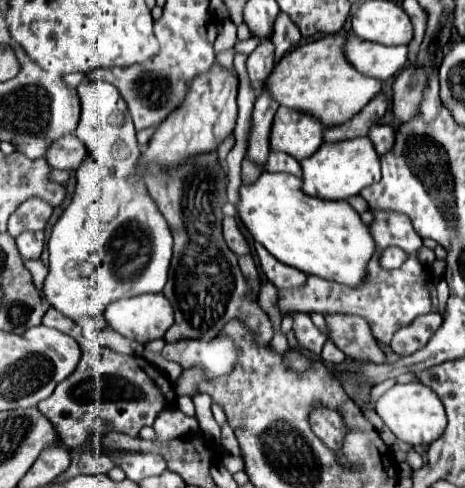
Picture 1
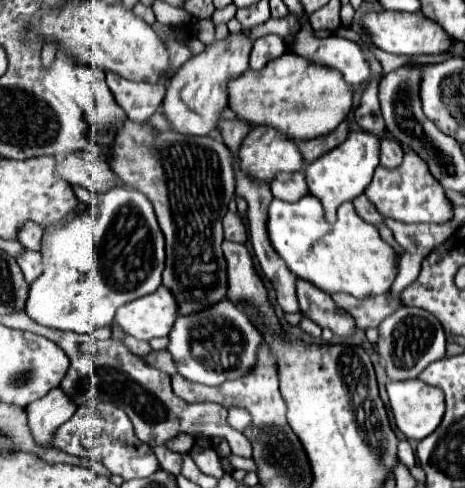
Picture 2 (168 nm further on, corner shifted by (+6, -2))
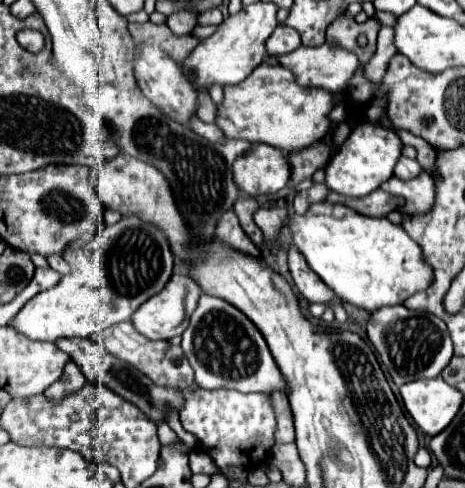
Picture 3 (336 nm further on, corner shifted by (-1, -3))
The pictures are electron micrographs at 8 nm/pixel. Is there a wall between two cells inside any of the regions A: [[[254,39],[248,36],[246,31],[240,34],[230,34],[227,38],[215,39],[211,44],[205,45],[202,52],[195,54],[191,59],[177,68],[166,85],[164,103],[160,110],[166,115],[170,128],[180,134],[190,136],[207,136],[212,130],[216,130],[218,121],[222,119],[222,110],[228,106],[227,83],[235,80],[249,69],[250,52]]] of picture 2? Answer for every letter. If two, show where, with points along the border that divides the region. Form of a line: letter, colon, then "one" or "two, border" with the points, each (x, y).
A: one

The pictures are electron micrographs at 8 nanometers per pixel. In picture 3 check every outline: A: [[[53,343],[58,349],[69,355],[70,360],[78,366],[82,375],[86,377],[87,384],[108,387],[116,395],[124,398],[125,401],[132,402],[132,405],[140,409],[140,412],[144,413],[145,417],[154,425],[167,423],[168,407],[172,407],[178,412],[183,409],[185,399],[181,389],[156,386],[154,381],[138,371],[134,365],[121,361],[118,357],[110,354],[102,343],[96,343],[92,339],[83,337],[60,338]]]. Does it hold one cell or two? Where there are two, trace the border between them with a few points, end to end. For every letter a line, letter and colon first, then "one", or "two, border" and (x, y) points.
A: one

